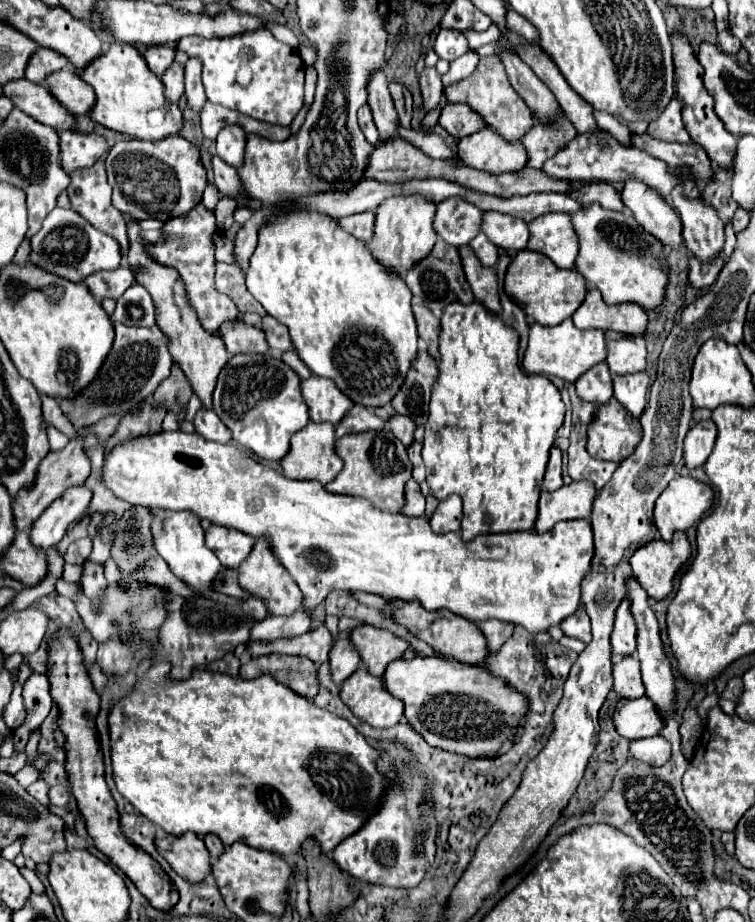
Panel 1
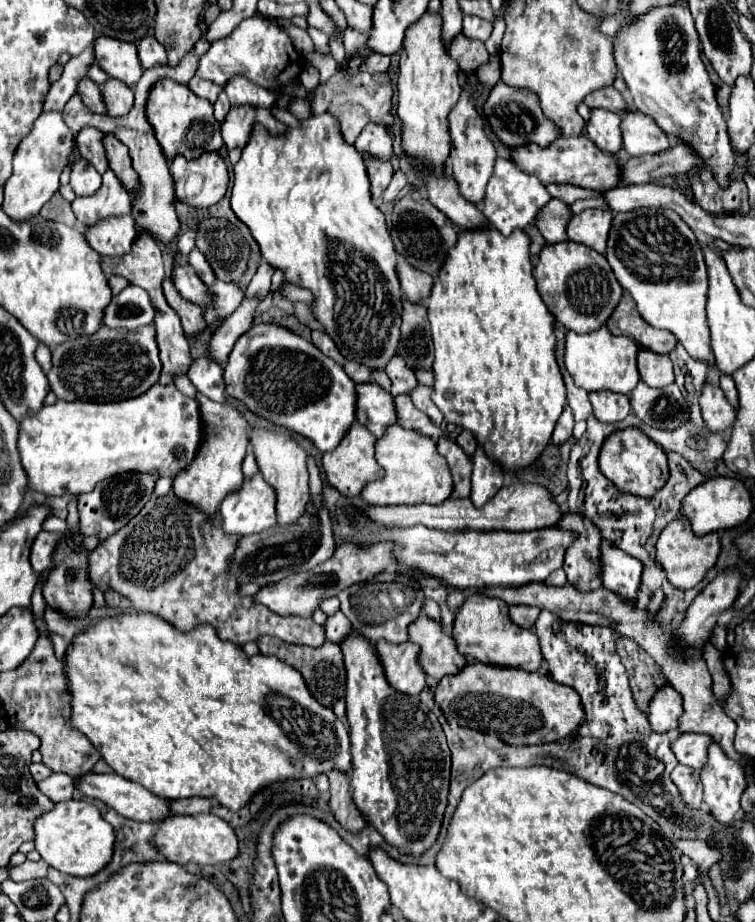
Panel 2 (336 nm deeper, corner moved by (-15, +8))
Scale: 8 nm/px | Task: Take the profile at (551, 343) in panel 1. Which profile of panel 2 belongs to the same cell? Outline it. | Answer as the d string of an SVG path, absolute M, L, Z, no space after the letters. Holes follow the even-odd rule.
M601 327L599 331L579 335L575 331L567 333L567 347L565 347L565 365L571 373L577 387L593 393L593 391L613 391L629 395L635 385L639 383L639 371L637 371L637 353L639 347L629 337L615 337L607 327Z

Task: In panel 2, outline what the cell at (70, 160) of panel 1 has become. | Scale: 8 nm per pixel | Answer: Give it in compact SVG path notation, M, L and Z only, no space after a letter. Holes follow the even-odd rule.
M79 159L73 165L71 173L71 189L75 191L77 197L89 197L95 195L95 191L101 187L101 175L87 163L87 159Z

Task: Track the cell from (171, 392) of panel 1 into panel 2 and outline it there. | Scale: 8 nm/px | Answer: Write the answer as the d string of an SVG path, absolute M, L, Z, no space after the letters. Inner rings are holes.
M165 277L163 281L163 291L165 291L165 299L167 303L177 311L181 323L183 323L183 331L187 337L197 337L203 331L203 309L187 299L183 299L169 277Z

